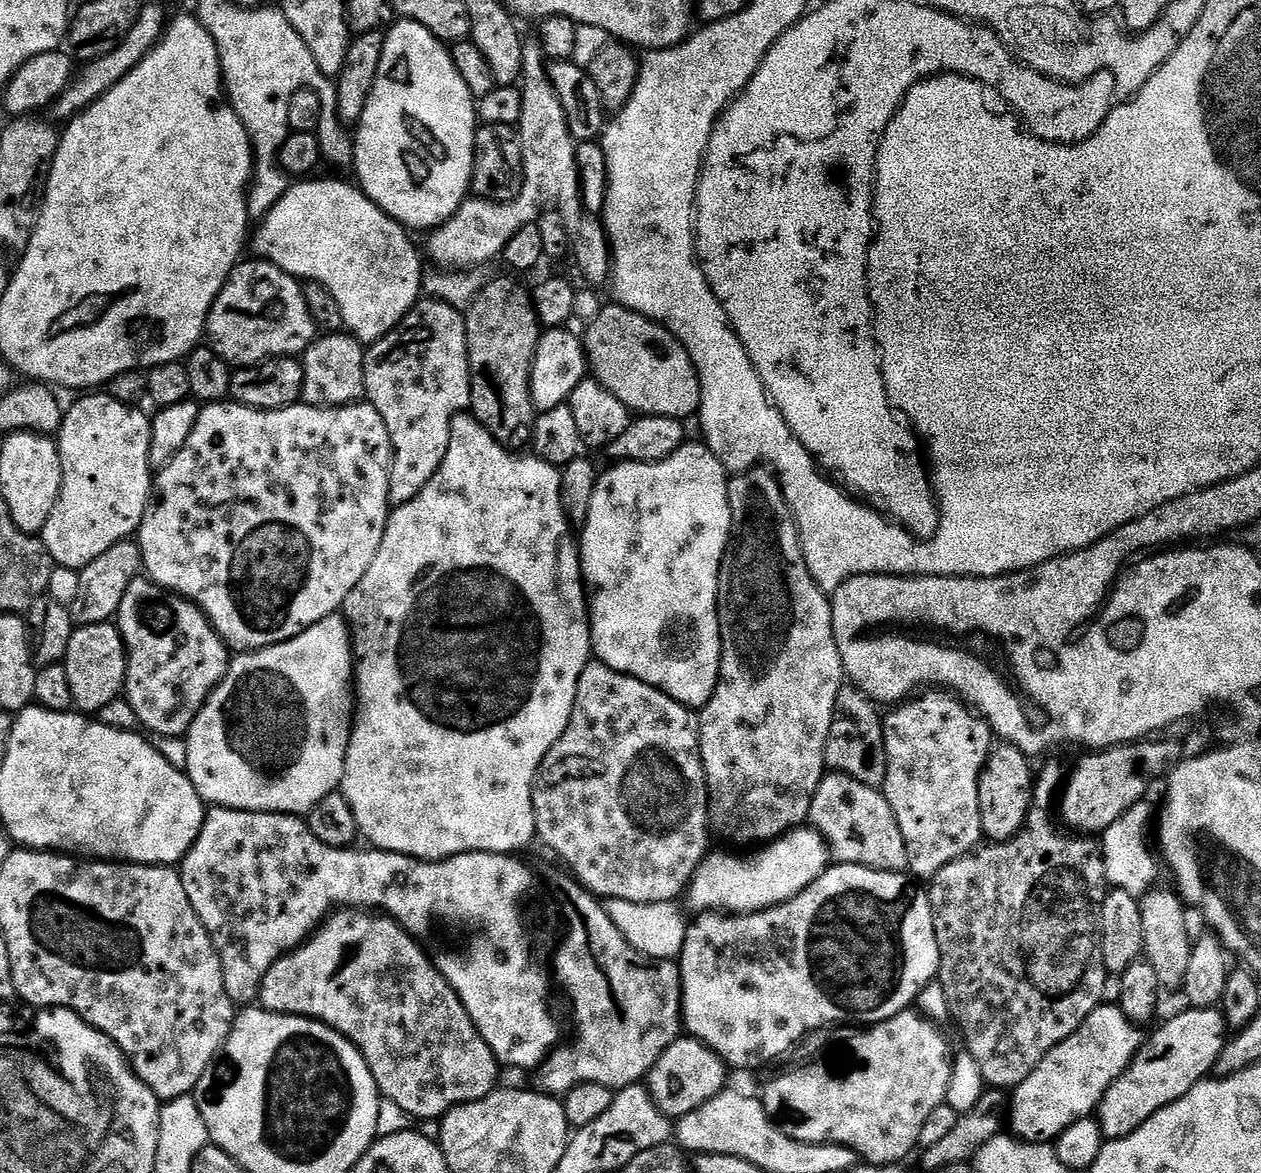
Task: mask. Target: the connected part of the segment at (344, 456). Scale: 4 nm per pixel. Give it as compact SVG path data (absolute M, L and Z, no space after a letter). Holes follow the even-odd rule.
M421 299L404 315L404 321L394 331L387 332L365 351L364 394L367 402L347 404L341 408L315 408L297 402L286 408L267 409L221 402L203 405L197 416L197 401L189 398L178 402L178 406L159 409L155 413L157 416L151 417L148 464L153 470L159 471L155 473L152 492L148 496L148 505L138 529L143 571L147 579L164 589L165 593L182 596L202 609L204 617L212 624L212 629L229 649L243 654L255 652L257 648L269 648L292 640L328 616L337 615L343 609L350 590L354 590L354 586L362 582L362 574L370 570L370 562L374 562L378 546L382 546L382 534L386 534L390 505L392 508L401 508L406 506L406 502L414 502L414 498L422 494L426 482L438 474L442 458L446 458L446 450L450 450L450 422L456 416L467 413L472 402L472 379L462 312L441 300ZM171 456L172 461L160 472L164 460Z

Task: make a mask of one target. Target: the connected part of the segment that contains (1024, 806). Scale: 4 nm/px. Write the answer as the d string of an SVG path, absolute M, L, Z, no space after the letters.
M997 743L988 753L988 760L978 782L978 810L982 810L982 830L989 841L999 842L1009 840L1020 833L1028 811L1032 808L1032 786L1034 783L1034 768L1030 765L1029 757L1020 752L1012 744Z

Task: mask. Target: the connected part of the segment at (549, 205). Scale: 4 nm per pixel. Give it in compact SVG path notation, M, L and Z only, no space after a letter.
M528 38L522 50L522 118L518 125L520 145L524 155L524 185L516 200L505 204L492 203L489 200L465 199L460 209L440 228L433 228L427 233L428 256L437 264L437 269L445 273L465 273L469 270L480 270L492 259L503 257L506 242L522 230L522 226L535 224L546 212L556 212L562 218L570 237L570 252L576 255L576 264L580 272L592 284L607 285L612 272L612 249L608 246L608 236L604 233L604 225L595 216L588 215L584 204L580 201L580 171L576 162L577 141L573 140L568 123L565 120L561 103L554 94L552 84L548 81L548 64L539 39Z

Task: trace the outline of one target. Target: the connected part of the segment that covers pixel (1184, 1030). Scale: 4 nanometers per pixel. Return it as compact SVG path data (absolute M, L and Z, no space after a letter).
M1219 1007L1193 1008L1172 1016L1140 1046L1132 1065L1106 1090L1094 1119L1100 1124L1105 1141L1126 1138L1157 1112L1182 1098L1195 1084L1215 1069L1230 1036L1230 1029Z

